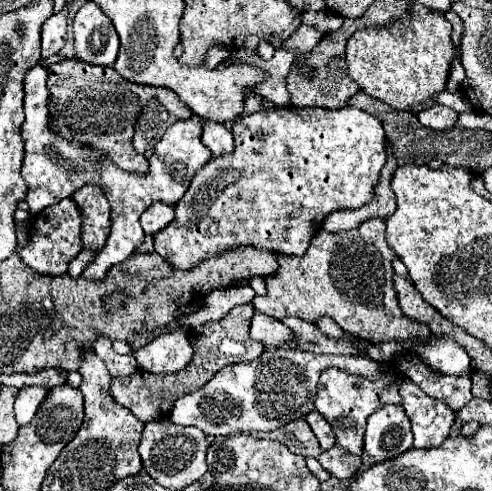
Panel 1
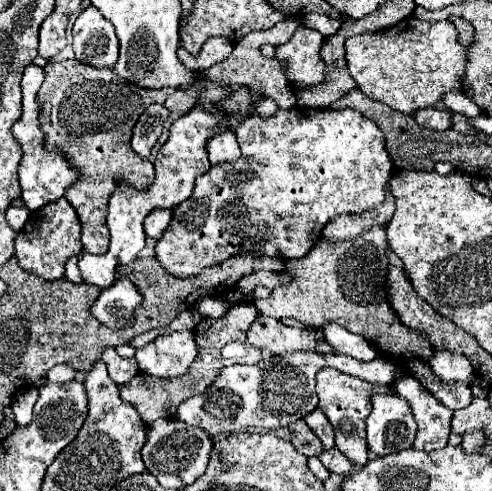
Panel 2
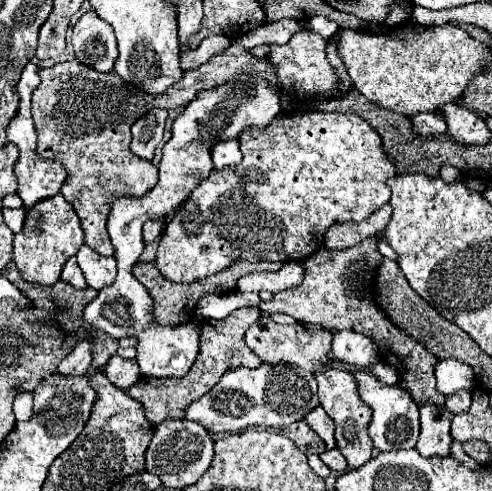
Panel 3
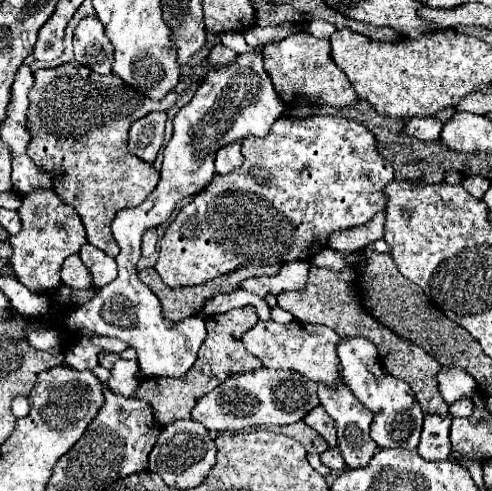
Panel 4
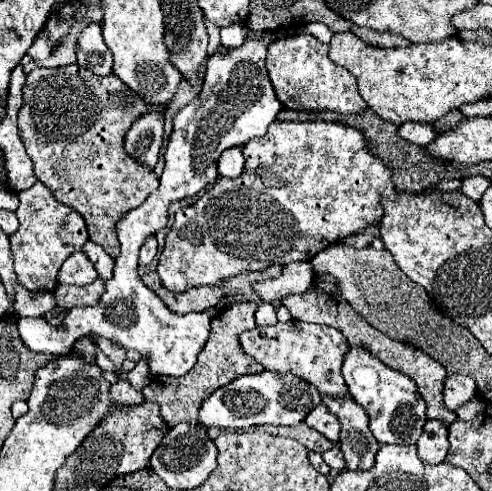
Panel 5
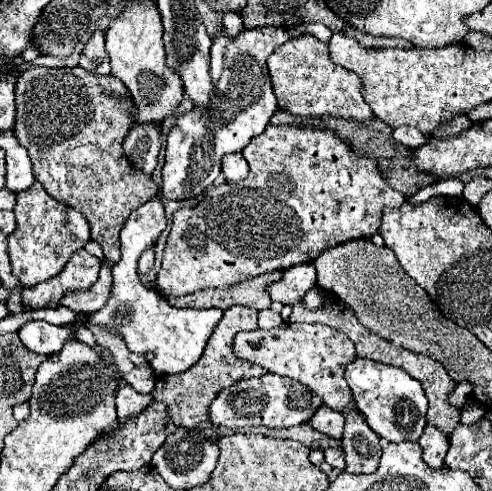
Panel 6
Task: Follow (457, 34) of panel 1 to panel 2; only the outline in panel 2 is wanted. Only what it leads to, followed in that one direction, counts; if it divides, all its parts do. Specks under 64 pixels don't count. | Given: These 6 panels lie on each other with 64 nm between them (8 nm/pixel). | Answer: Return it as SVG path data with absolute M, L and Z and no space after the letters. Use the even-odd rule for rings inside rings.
M450 16L450 22L456 26L458 40L460 40L460 42L464 42L464 44L468 44L468 42L472 40L472 34L474 34L472 24L468 24L466 20L462 20L462 18L458 18L458 16Z

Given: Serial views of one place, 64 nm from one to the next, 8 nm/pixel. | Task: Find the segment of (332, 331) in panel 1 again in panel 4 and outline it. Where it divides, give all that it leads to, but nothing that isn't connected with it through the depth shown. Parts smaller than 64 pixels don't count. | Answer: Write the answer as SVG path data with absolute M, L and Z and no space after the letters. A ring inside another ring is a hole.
M340 338L336 346L336 354L340 358L340 368L346 384L352 388L356 398L374 412L374 420L370 426L370 436L378 444L378 448L416 448L422 432L422 408L418 400L412 396L410 386L396 376L386 376L382 372L376 346L362 338Z

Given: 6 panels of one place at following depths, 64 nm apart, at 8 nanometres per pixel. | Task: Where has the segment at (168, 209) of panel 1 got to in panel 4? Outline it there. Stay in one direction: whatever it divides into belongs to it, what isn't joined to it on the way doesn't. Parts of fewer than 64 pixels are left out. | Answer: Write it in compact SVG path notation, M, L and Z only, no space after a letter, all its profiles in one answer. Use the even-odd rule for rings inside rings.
M148 228L148 232L144 232L142 238L142 256L150 256L156 248L156 228Z

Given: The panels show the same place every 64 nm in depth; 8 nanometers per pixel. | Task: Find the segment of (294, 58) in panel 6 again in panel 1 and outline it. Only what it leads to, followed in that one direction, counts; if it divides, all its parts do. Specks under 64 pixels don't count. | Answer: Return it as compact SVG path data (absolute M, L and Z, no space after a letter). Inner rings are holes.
M302 24L302 28L298 28L298 32L284 46L290 48L290 50L294 50L296 52L296 58L302 60L302 56L306 52L310 52L320 40L322 40L322 34L314 26Z

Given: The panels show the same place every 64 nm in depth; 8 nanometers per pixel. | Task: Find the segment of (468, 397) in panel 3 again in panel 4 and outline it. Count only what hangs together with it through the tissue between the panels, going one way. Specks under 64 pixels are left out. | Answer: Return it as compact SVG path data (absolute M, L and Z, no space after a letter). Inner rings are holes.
M462 398L449 407L449 412L453 417L468 418L472 415L473 408L471 399Z

